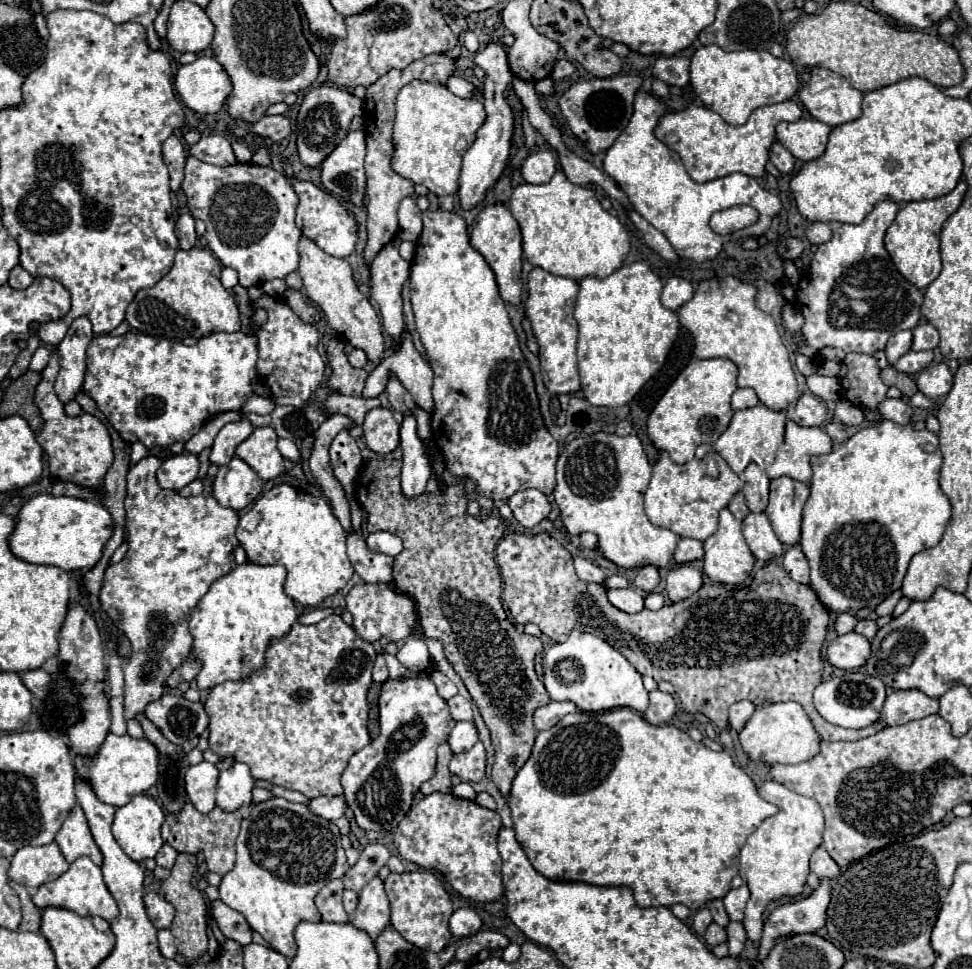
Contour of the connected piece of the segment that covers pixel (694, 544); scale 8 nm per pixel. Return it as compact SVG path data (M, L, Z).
M680 539L678 547L674 551L676 563L690 563L690 561L700 561L704 557L702 543L698 539Z

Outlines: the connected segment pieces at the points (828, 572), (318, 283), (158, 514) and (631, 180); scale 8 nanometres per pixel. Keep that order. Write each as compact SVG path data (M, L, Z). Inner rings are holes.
M882 421L878 425L870 425L870 427L864 427L860 429L856 435L852 435L848 441L844 441L838 449L834 449L832 453L826 453L826 455L814 455L810 459L812 463L812 483L810 483L810 499L806 501L804 505L804 521L802 521L802 539L800 539L800 547L810 563L810 585L812 589L818 593L820 601L830 609L830 611L836 611L836 613L842 613L842 611L858 611L862 607L870 607L870 609L876 609L890 593L894 593L896 589L900 589L902 585L902 579L908 571L908 563L910 559L924 551L924 549L930 549L934 547L942 535L944 535L944 529L950 521L950 513L952 513L952 505L948 501L948 497L942 493L940 485L938 485L938 477L940 477L940 465L942 465L942 453L938 449L938 435L924 429L924 431L916 431L912 427L912 423L908 425L898 425L898 423L892 423L892 421Z
M306 237L300 239L298 253L300 253L298 273L304 281L304 293L310 297L310 301L314 301L326 313L330 327L334 331L338 331L344 337L344 341L348 341L352 347L362 349L366 353L368 361L374 361L374 363L382 361L382 357L384 357L382 329L380 329L374 307L358 291L350 265L344 259L338 259L338 257L324 253L316 243L312 243Z
M146 457L134 463L128 471L124 499L128 551L120 563L108 565L104 585L100 589L102 611L112 617L112 623L128 637L132 645L132 655L124 665L124 715L128 735L134 739L144 737L136 715L142 713L150 701L162 697L168 675L178 669L192 651L188 619L194 607L218 577L236 567L234 547L238 541L234 531L238 525L238 513L218 505L212 497L210 479L204 481L204 493L196 497L182 497L176 491L162 489L156 483L156 465L162 465L162 461L164 459L160 457ZM158 613L162 613L166 621L176 621L176 631L170 631L170 635L166 631L160 639L150 639L148 623ZM152 657L156 657L158 671L152 679L148 679L144 665Z
M638 91L634 101L634 115L628 127L620 133L620 137L606 151L606 157L604 157L604 171L626 193L634 211L640 213L658 231L662 231L680 257L692 259L696 263L714 259L722 251L722 245L730 239L764 235L772 219L778 215L782 207L780 199L764 191L754 177L748 177L744 173L732 173L708 183L694 183L688 177L678 153L672 149L666 149L666 145L654 137L654 127L658 125L658 117L664 113L666 113L666 105L660 99ZM734 205L754 207L760 213L758 221L730 235L714 233L708 225L710 215Z

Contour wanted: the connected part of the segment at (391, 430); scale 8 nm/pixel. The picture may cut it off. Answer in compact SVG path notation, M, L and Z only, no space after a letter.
M378 407L368 411L362 423L362 429L364 429L362 437L374 453L386 455L386 453L392 453L400 445L400 435L398 435L400 425L392 417L390 409Z

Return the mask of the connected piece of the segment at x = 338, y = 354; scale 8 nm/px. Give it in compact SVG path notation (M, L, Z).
M332 337L326 349L326 357L330 361L332 373L328 377L328 387L340 395L360 397L368 373L364 369L354 369L344 355L344 341L340 337Z

